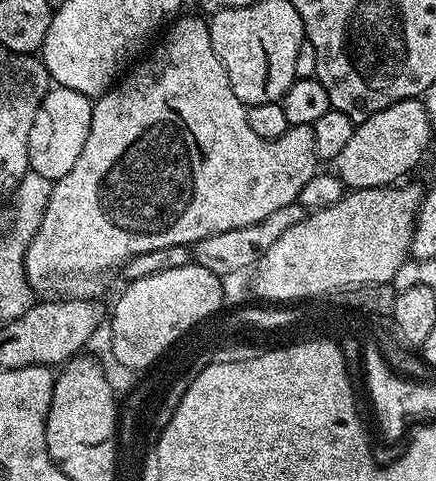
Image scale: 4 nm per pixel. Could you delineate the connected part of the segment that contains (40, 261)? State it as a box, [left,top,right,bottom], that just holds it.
[25,17,319,300]

